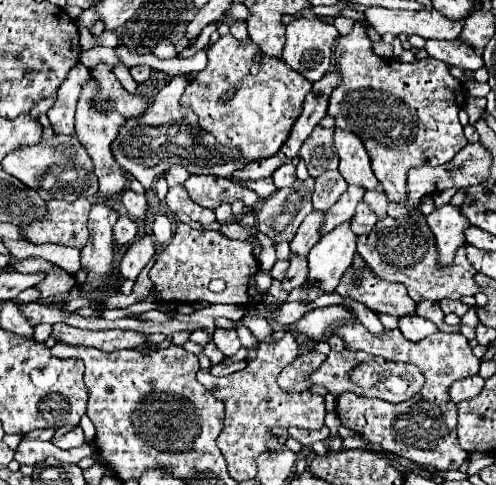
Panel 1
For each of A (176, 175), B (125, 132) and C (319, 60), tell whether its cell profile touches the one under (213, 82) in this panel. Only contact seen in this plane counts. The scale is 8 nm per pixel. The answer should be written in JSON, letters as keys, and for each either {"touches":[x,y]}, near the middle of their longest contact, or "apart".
{"A":"apart","B":{"touches":[207,130]},"C":{"touches":[296,70]}}

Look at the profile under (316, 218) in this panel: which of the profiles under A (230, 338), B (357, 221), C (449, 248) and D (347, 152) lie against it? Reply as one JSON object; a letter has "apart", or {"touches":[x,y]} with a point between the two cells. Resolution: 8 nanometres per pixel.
{"A":"apart","B":"apart","C":"apart","D":"apart"}

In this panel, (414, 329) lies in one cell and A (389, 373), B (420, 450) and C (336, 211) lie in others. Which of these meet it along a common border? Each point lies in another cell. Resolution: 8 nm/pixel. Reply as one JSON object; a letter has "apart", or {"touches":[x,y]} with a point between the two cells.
{"A":"apart","B":{"touches":[412,340]},"C":"apart"}

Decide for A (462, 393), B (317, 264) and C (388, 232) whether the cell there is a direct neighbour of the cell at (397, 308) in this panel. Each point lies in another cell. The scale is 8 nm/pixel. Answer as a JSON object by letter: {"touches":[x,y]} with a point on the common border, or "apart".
{"A":"apart","B":{"touches":[340,278]},"C":{"touches":[393,282]}}

